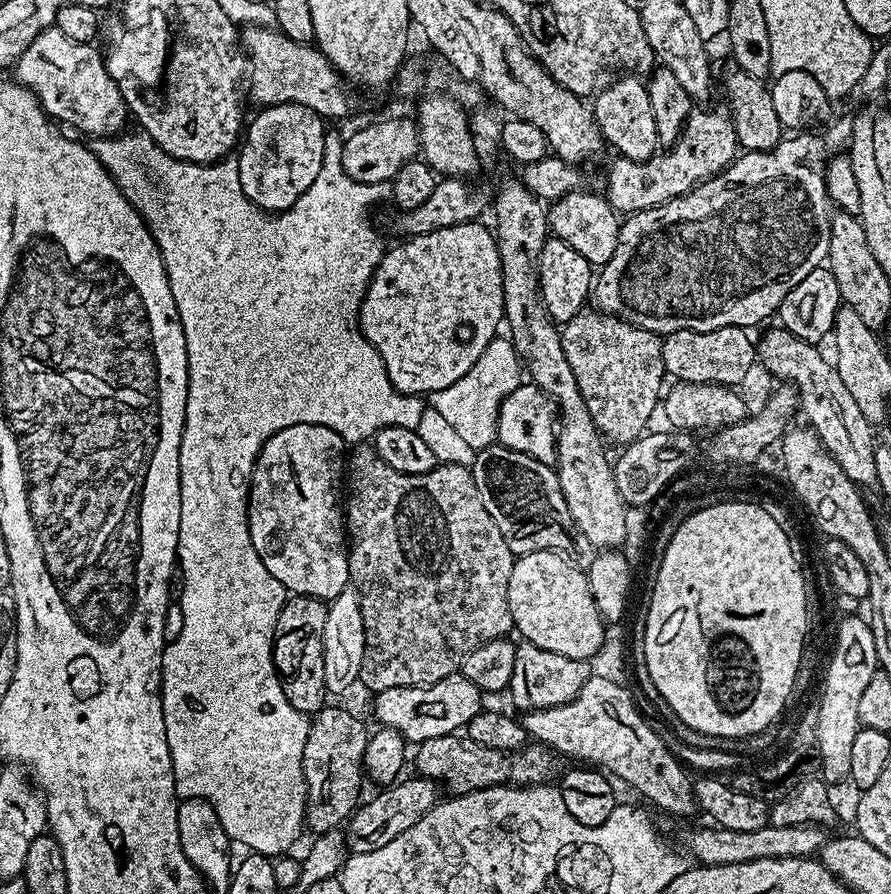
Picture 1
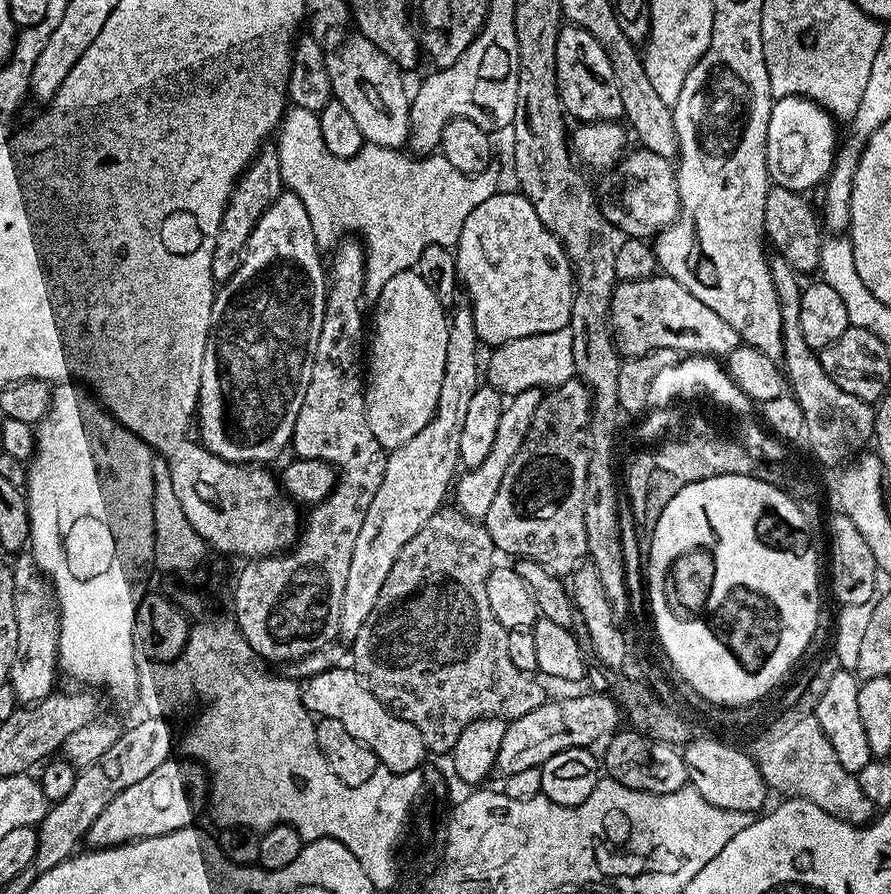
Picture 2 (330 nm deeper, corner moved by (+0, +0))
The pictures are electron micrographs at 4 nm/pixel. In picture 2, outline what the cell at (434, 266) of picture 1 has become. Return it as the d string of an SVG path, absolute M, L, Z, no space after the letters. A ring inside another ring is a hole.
M500 190L486 198L482 206L474 206L462 226L454 255L456 275L459 276L463 295L464 292L468 295L476 338L481 345L499 346L514 339L562 330L571 321L574 277L568 257L564 255L560 239L542 226L538 214L534 214L534 206L530 206L528 199L519 191Z

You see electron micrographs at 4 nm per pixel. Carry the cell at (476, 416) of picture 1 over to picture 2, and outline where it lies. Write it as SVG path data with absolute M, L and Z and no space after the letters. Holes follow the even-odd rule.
M564 325L562 330L550 331L546 334L527 336L522 339L514 339L509 343L495 347L490 362L491 366L485 371L485 379L489 387L494 388L501 395L513 397L521 393L522 390L538 388L548 390L558 387L566 381L575 379L574 352L573 352L573 330L571 325Z

